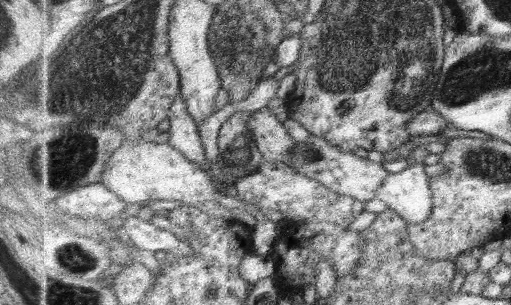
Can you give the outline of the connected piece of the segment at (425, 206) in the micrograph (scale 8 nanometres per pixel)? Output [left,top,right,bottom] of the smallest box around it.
[376,162,432,227]

